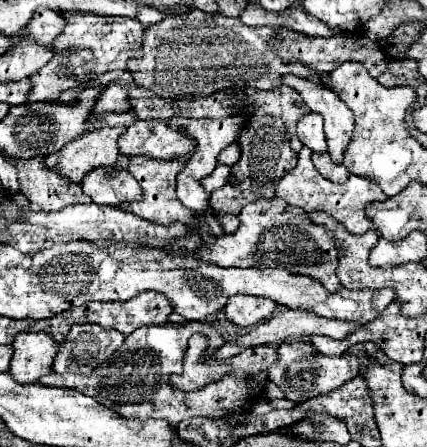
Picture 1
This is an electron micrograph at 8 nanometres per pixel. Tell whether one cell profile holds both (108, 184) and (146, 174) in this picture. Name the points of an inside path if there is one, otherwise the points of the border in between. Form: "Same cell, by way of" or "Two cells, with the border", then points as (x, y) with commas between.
Two cells, with the border (119, 207), (125, 204), (125, 202), (139, 201), (143, 193), (138, 180), (126, 169)

